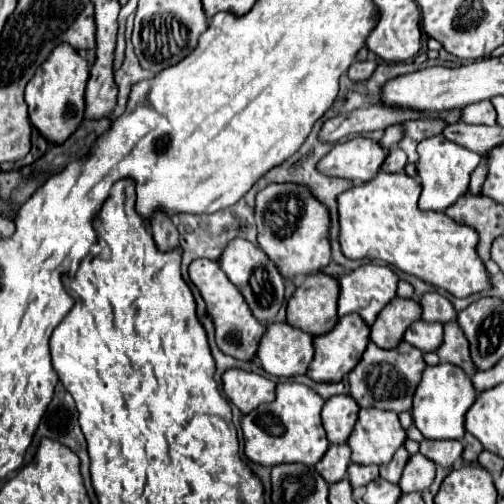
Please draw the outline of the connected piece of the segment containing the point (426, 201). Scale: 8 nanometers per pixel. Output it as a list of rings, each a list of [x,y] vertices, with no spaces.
[[[434,135],[434,137],[420,141],[418,155],[420,155],[420,159],[416,163],[416,168],[422,184],[422,195],[420,195],[418,207],[422,211],[444,211],[446,207],[456,203],[462,197],[462,193],[466,193],[470,173],[478,167],[480,159],[482,159],[480,155],[472,153],[470,149],[448,141],[444,135]]]

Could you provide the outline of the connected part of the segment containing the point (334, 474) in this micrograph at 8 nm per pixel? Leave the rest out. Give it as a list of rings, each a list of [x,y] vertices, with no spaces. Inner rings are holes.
[[[346,443],[330,445],[324,457],[316,463],[316,471],[326,479],[326,483],[336,483],[346,477],[350,465],[350,449]]]

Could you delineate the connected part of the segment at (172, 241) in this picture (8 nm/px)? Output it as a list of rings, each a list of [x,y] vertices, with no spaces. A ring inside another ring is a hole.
[[[156,213],[156,217],[152,217],[150,229],[152,229],[154,243],[160,251],[172,251],[172,249],[180,247],[178,231],[176,231],[176,225],[174,225],[172,217],[168,217],[164,213]]]

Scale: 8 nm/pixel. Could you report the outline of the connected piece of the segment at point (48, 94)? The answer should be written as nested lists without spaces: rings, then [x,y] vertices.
[[[70,45],[56,47],[52,51],[52,55],[48,57],[48,61],[44,61],[44,65],[28,81],[28,85],[26,85],[26,105],[30,109],[30,121],[48,143],[58,143],[60,145],[80,127],[80,123],[84,119],[84,109],[86,109],[86,103],[84,103],[86,81],[88,81],[88,63],[84,59],[84,55],[76,53]]]

